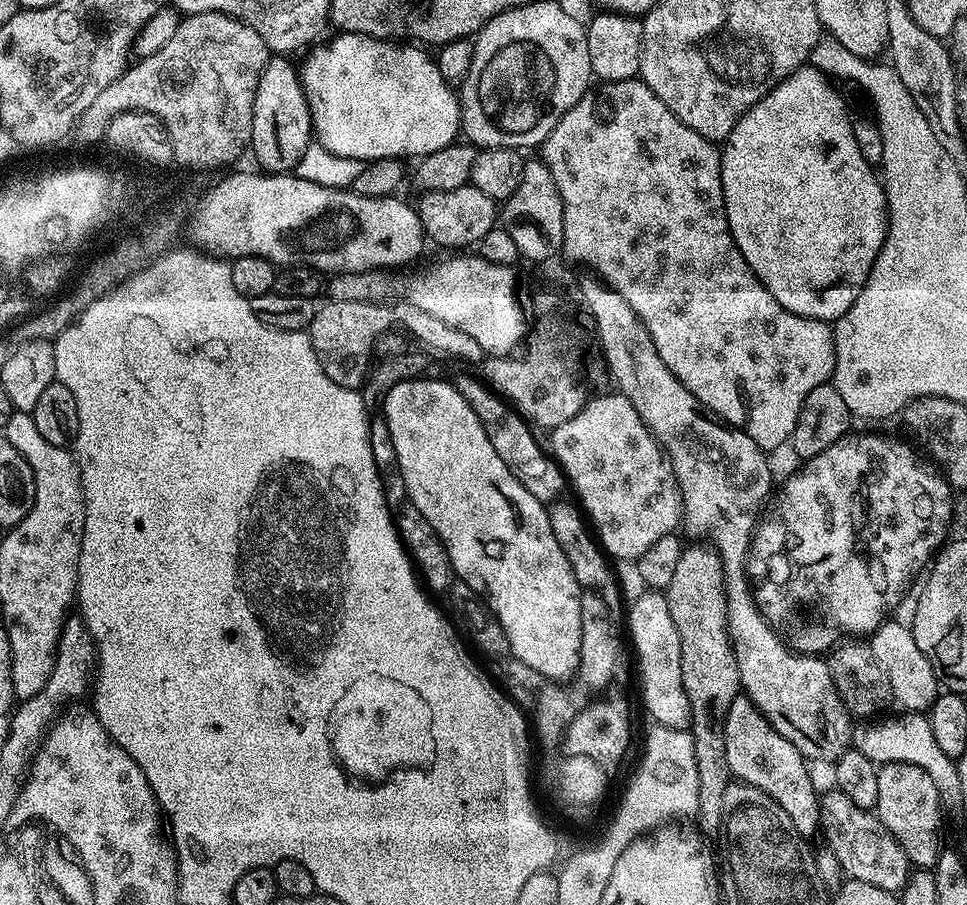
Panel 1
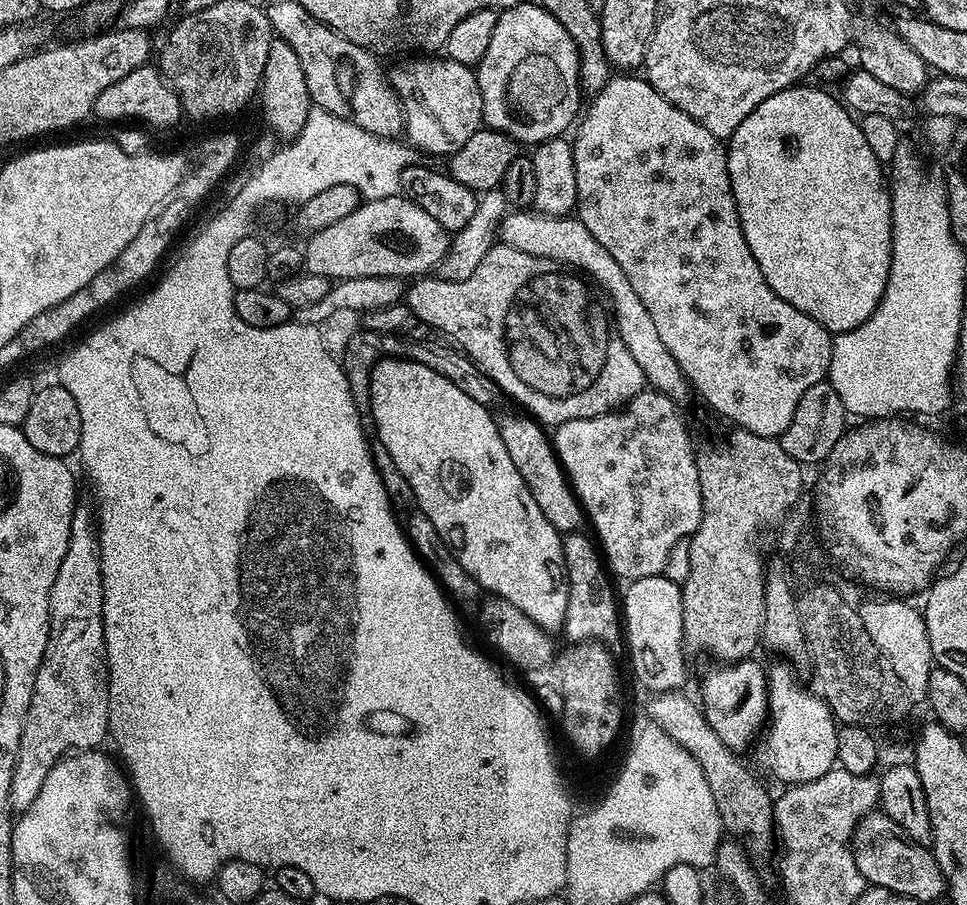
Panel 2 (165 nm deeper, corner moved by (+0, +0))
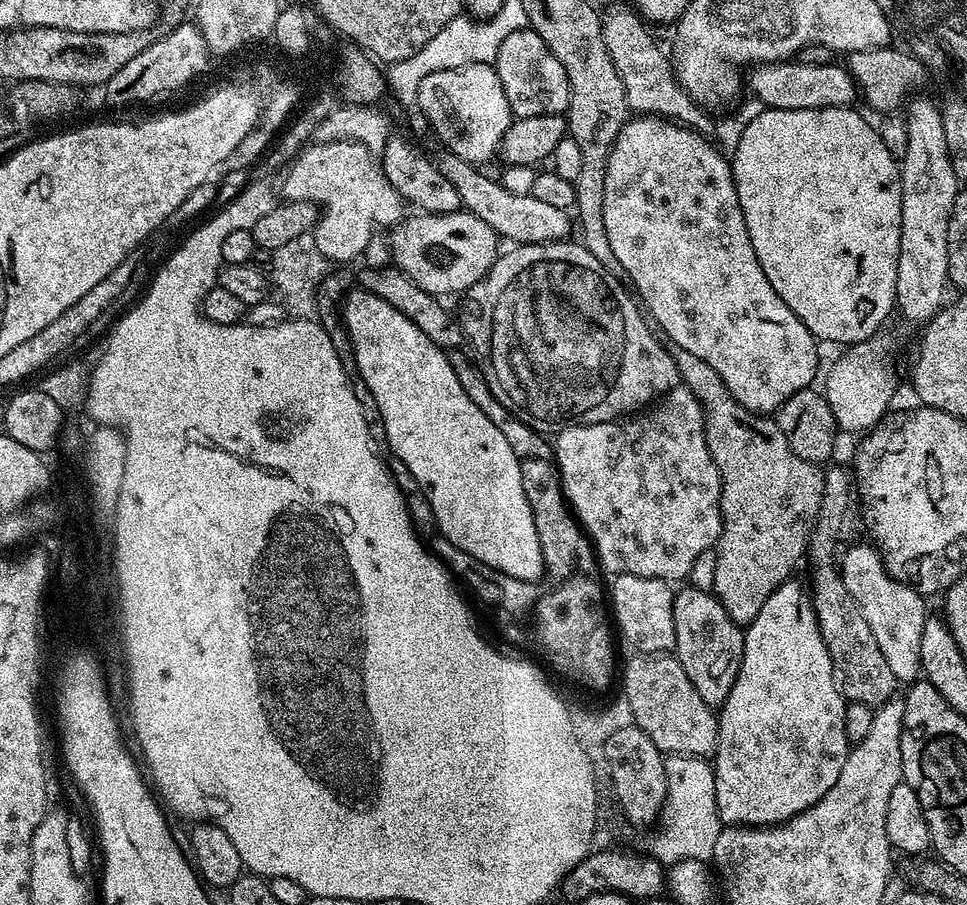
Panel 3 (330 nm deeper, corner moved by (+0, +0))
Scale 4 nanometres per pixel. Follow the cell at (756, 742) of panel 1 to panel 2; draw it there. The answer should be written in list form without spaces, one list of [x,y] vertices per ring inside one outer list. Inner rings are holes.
[[[756,658],[720,662],[715,666],[717,668],[712,668],[705,674],[704,685],[700,688],[698,700],[704,709],[706,722],[710,722],[710,730],[714,730],[714,734],[718,734],[718,738],[722,738],[722,742],[726,742],[728,748],[740,754],[756,735],[756,739],[761,735],[768,720],[768,673],[765,665],[760,665]]]

